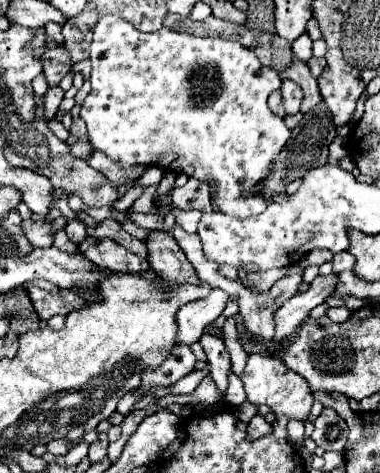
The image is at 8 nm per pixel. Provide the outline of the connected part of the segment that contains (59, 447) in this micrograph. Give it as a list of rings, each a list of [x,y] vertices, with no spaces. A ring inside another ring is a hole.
[[[56,439],[56,441],[50,441],[48,443],[48,451],[52,453],[52,455],[66,455],[68,451],[70,451],[70,441],[66,441],[66,439]]]

